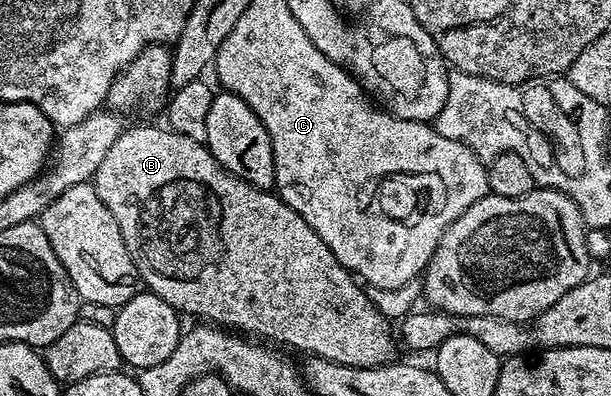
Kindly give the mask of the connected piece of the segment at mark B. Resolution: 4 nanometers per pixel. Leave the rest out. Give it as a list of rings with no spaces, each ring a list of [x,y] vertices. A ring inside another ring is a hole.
[[[138,125],[135,129],[123,128],[116,143],[108,147],[108,155],[104,155],[100,167],[94,172],[92,184],[96,195],[100,195],[100,203],[104,203],[108,211],[112,211],[112,219],[116,219],[120,227],[120,235],[124,235],[124,247],[128,247],[128,255],[136,267],[141,284],[149,292],[160,295],[160,299],[164,299],[164,303],[177,309],[179,314],[191,313],[192,316],[198,317],[194,319],[201,319],[218,327],[231,325],[226,327],[242,335],[259,333],[260,336],[267,337],[267,339],[262,338],[267,342],[277,343],[279,346],[291,345],[292,348],[299,349],[302,355],[332,359],[332,363],[340,363],[348,367],[371,369],[377,365],[387,364],[393,358],[390,356],[394,353],[396,337],[395,334],[394,337],[390,334],[391,322],[373,305],[365,288],[359,284],[354,274],[348,272],[338,262],[336,255],[332,255],[332,251],[328,251],[328,243],[324,243],[324,239],[320,239],[320,235],[316,235],[316,231],[312,231],[312,227],[308,227],[306,220],[296,211],[292,211],[292,207],[288,207],[288,203],[284,203],[277,192],[258,189],[239,177],[233,177],[228,170],[220,168],[218,160],[210,154],[210,150],[203,142],[183,133],[175,133],[169,127],[157,129],[154,125]]]

